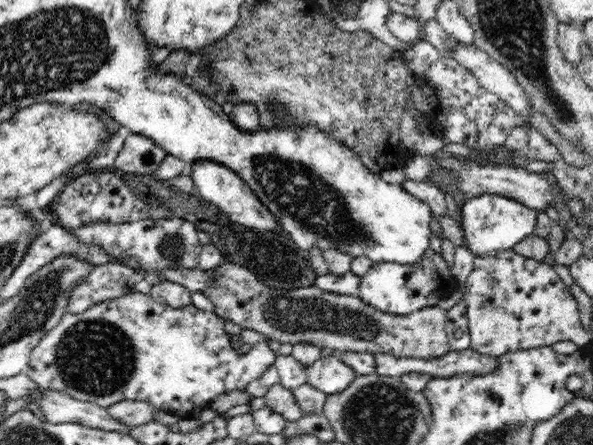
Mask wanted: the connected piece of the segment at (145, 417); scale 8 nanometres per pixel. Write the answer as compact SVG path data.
M124 400L110 405L107 410L112 418L118 419L121 423L126 423L126 426L132 428L155 421L156 413L160 409L146 401Z

